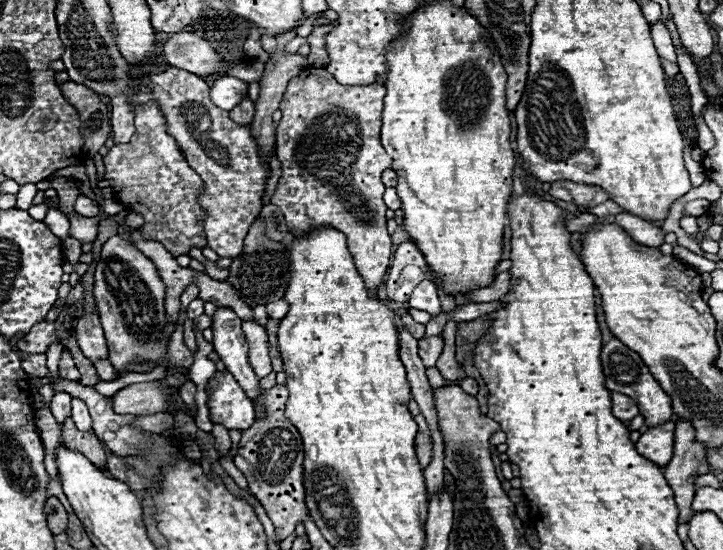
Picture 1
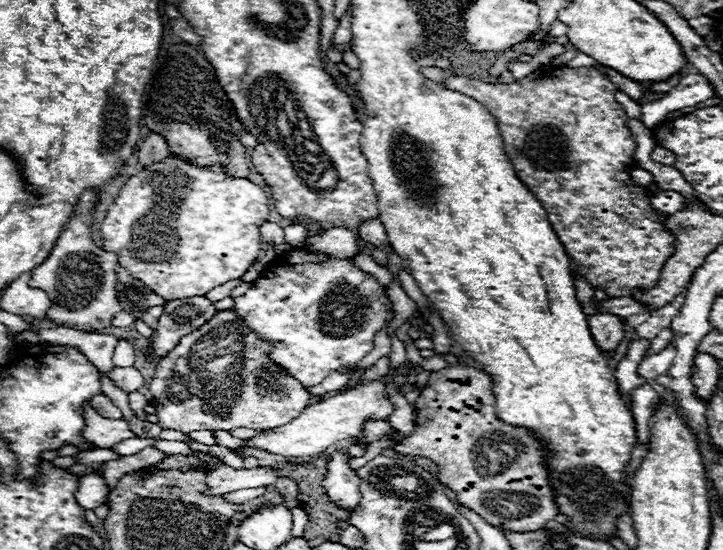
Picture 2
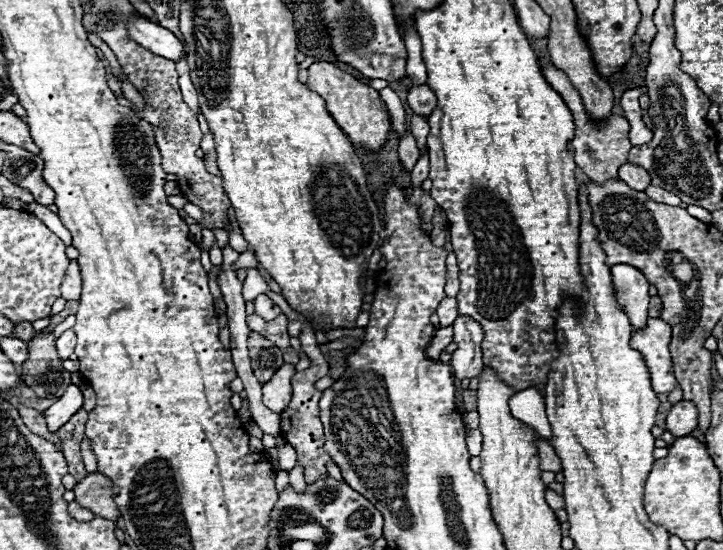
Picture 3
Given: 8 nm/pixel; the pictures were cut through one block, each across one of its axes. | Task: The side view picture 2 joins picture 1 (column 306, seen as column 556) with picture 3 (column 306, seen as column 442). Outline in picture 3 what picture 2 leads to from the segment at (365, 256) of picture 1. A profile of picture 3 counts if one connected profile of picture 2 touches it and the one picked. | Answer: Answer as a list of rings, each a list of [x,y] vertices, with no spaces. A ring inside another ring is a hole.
[[[314,62],[308,68],[306,86],[310,90],[318,92],[326,100],[328,112],[332,114],[336,124],[342,128],[342,132],[352,140],[352,144],[356,148],[364,148],[368,152],[378,152],[384,146],[392,126],[390,126],[388,108],[374,88],[362,84],[360,80],[356,80],[354,76],[346,74],[344,70],[336,68],[330,62]]]

